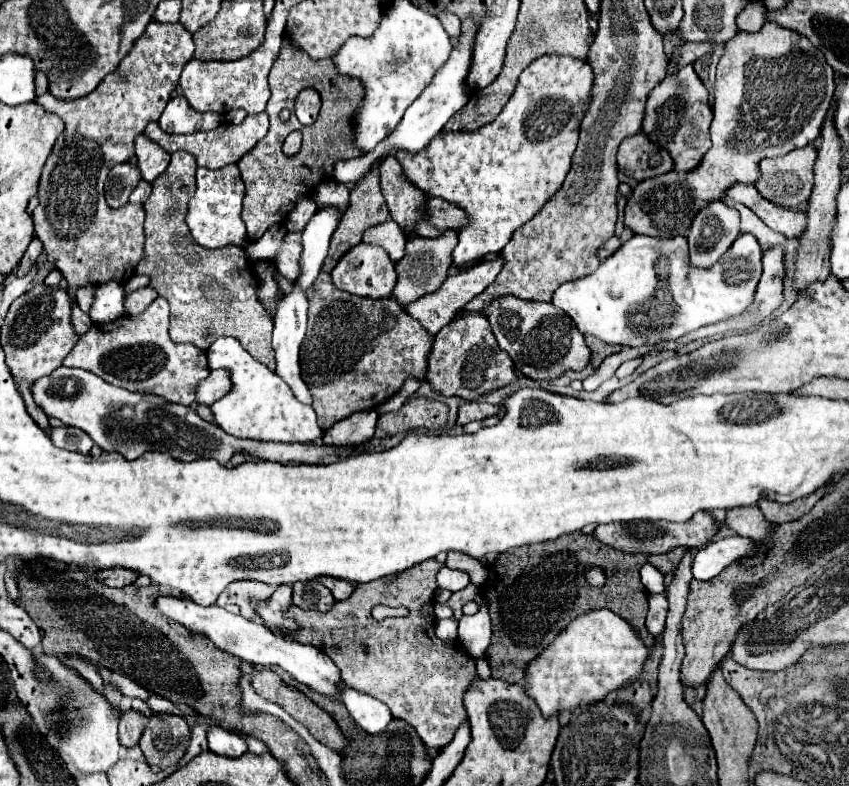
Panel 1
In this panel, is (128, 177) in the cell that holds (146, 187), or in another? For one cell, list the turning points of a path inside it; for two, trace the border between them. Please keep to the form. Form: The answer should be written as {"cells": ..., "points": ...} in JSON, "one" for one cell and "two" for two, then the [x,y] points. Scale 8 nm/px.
{"cells":"two","points":[[129,202],[129,197],[131,193],[137,187],[142,178]]}

